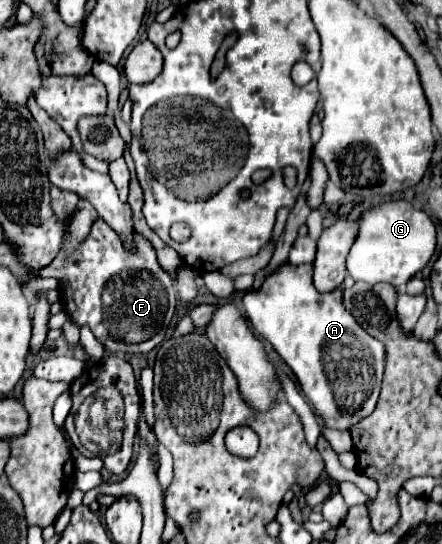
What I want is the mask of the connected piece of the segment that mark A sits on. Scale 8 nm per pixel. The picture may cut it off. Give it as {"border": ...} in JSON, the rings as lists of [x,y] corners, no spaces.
{"border":[[[282,264],[264,280],[258,290],[248,290],[242,296],[242,306],[254,330],[264,336],[280,354],[280,358],[290,366],[290,370],[300,382],[304,396],[310,400],[312,408],[322,416],[326,426],[348,430],[352,424],[356,424],[374,410],[386,366],[384,344],[368,336],[368,332],[364,332],[364,328],[346,310],[342,302],[342,288],[322,294],[312,286],[312,264]]]}

